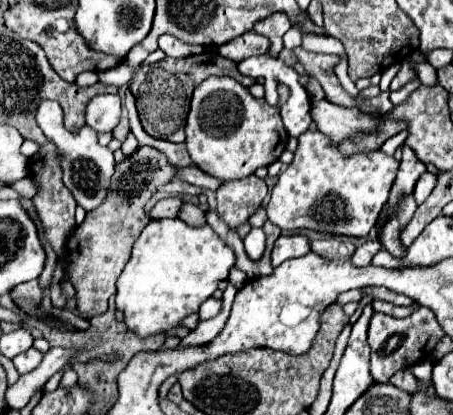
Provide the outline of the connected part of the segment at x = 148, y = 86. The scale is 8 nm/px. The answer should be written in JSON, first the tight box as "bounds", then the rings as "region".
{"bounds":[129,51,255,143],"region":[[[211,51],[211,53],[205,53],[205,55],[209,57],[207,61],[197,61],[197,59],[201,59],[197,55],[183,57],[183,59],[167,57],[163,61],[151,63],[151,65],[141,65],[133,73],[129,89],[137,99],[139,117],[141,117],[143,127],[147,129],[149,135],[159,137],[159,139],[167,139],[167,141],[173,141],[173,143],[185,141],[183,127],[185,127],[185,119],[187,119],[187,113],[189,113],[191,93],[209,75],[229,75],[233,79],[239,79],[247,87],[251,87],[255,83],[253,77],[243,77],[243,73],[239,73],[239,69],[237,69],[239,63],[237,61],[227,59],[227,57],[219,55],[217,51]]]}

